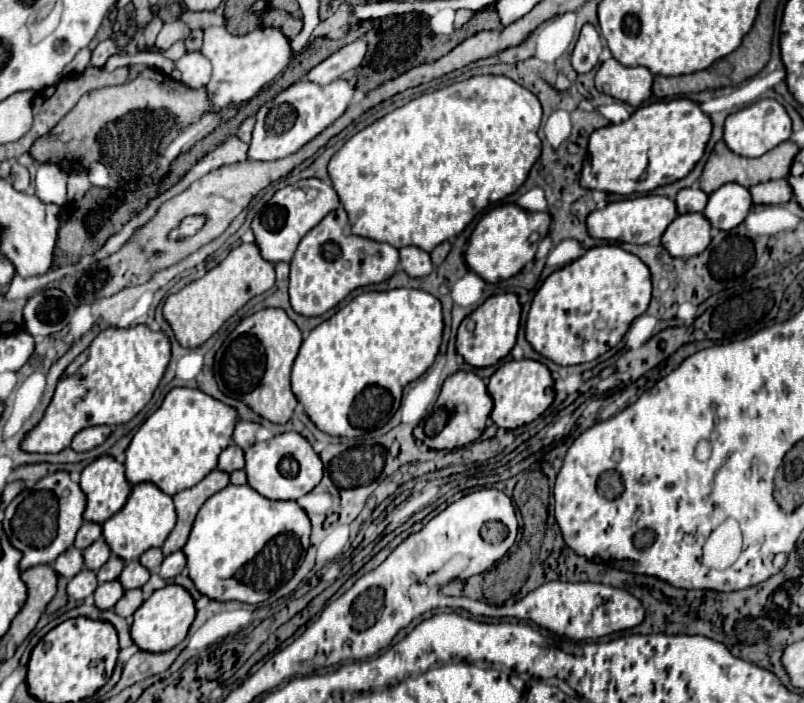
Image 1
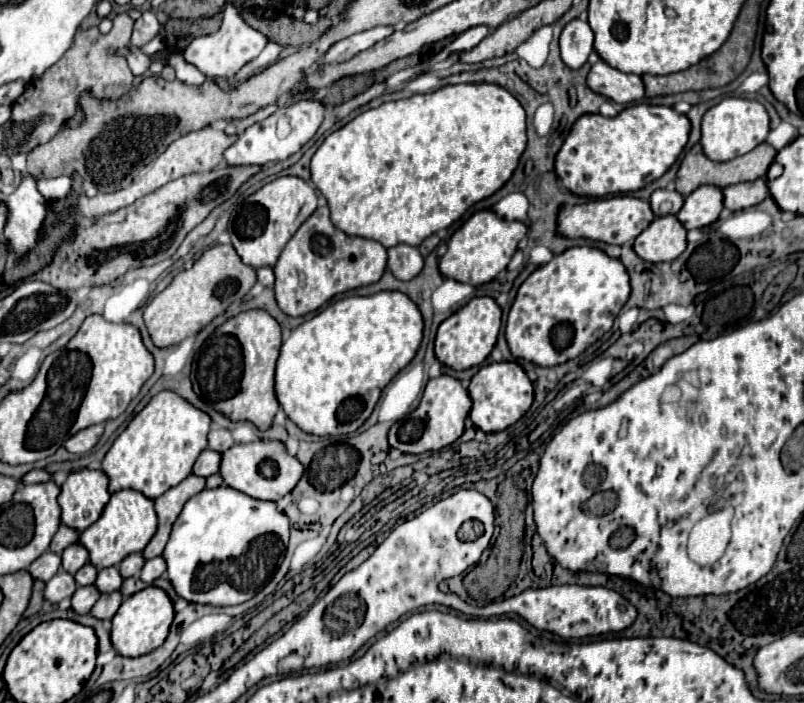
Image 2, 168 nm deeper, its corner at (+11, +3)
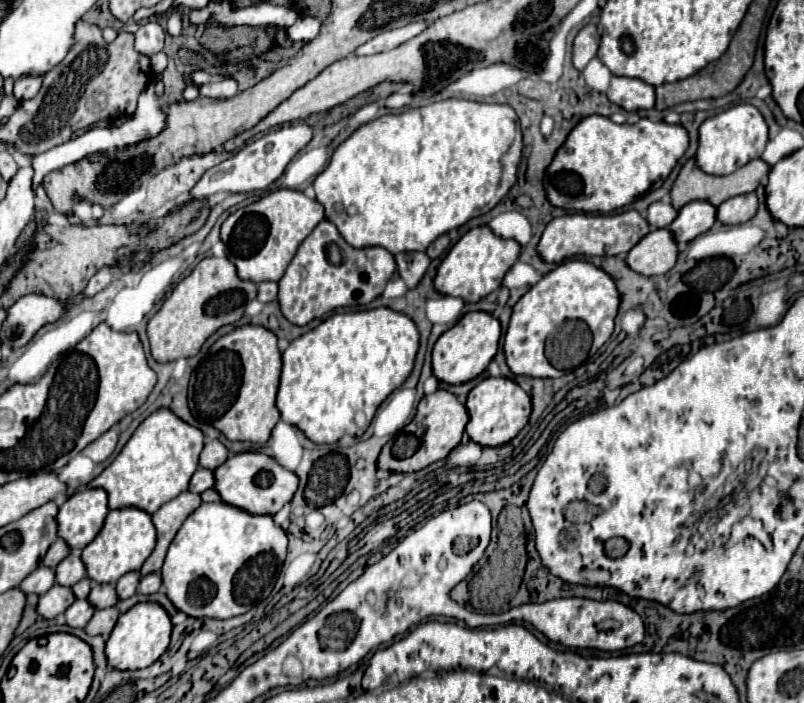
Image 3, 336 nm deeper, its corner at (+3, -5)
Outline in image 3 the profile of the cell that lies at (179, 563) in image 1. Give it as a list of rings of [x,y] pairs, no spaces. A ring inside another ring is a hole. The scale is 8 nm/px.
[[[151,573],[151,575],[141,577],[137,591],[143,593],[143,595],[151,595],[151,593],[157,593],[159,587],[161,587],[161,575],[159,573]]]

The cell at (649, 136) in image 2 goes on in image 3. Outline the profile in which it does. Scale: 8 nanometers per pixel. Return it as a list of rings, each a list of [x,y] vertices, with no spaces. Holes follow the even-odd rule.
[[[589,115],[573,127],[573,131],[567,135],[565,143],[559,147],[551,165],[545,171],[543,187],[547,193],[547,201],[553,207],[587,211],[587,213],[615,211],[619,207],[629,205],[637,197],[645,195],[659,183],[663,183],[663,179],[669,177],[671,169],[687,151],[687,147],[689,147],[689,137],[681,125],[667,125],[663,121],[649,121],[649,119],[641,119],[635,125],[629,123],[617,125],[609,117]]]

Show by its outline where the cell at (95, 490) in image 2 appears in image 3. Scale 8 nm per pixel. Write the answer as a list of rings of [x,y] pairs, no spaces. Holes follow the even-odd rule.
[[[103,489],[79,491],[61,505],[57,513],[57,535],[69,549],[83,549],[101,531],[107,513],[107,493]]]

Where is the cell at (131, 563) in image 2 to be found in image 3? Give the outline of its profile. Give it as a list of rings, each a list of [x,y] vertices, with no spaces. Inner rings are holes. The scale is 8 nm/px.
[[[127,573],[123,575],[117,583],[115,583],[115,591],[117,591],[117,599],[129,599],[139,585],[139,573]]]

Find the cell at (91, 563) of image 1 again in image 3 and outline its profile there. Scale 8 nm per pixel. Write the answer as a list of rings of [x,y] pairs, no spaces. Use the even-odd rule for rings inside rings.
[[[81,549],[72,550],[57,567],[55,567],[55,579],[63,587],[73,587],[77,581],[85,577],[85,565],[81,561]]]

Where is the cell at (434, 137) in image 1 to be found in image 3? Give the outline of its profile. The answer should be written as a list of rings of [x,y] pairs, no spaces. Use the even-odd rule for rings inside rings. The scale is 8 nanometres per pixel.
[[[447,99],[447,101],[437,101],[419,109],[409,109],[405,113],[397,113],[397,115],[383,115],[379,119],[373,119],[365,125],[361,125],[347,141],[343,141],[329,165],[325,167],[323,173],[317,175],[317,179],[313,181],[313,189],[315,189],[315,199],[325,207],[325,219],[331,221],[339,233],[343,235],[343,239],[355,247],[355,249],[363,249],[363,247],[385,247],[391,255],[397,255],[401,251],[425,251],[439,235],[467,223],[473,217],[485,215],[489,213],[505,195],[507,191],[513,187],[515,179],[517,179],[517,165],[521,159],[521,149],[523,149],[523,141],[521,141],[521,127],[519,127],[519,119],[517,113],[509,107],[509,105],[491,105],[491,103],[475,103],[475,101],[465,101],[465,99]],[[341,201],[343,203],[343,211],[335,211],[333,205]]]

